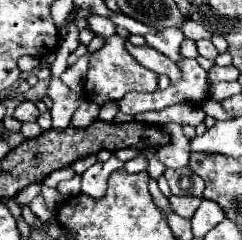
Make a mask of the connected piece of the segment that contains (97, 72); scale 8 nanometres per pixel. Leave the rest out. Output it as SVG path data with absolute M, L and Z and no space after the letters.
M111 36L107 38L107 44L97 50L89 60L89 72L85 78L85 98L95 104L105 102L117 102L127 92L139 90L139 92L155 92L157 90L157 74L145 66L141 66L125 48L125 38Z

